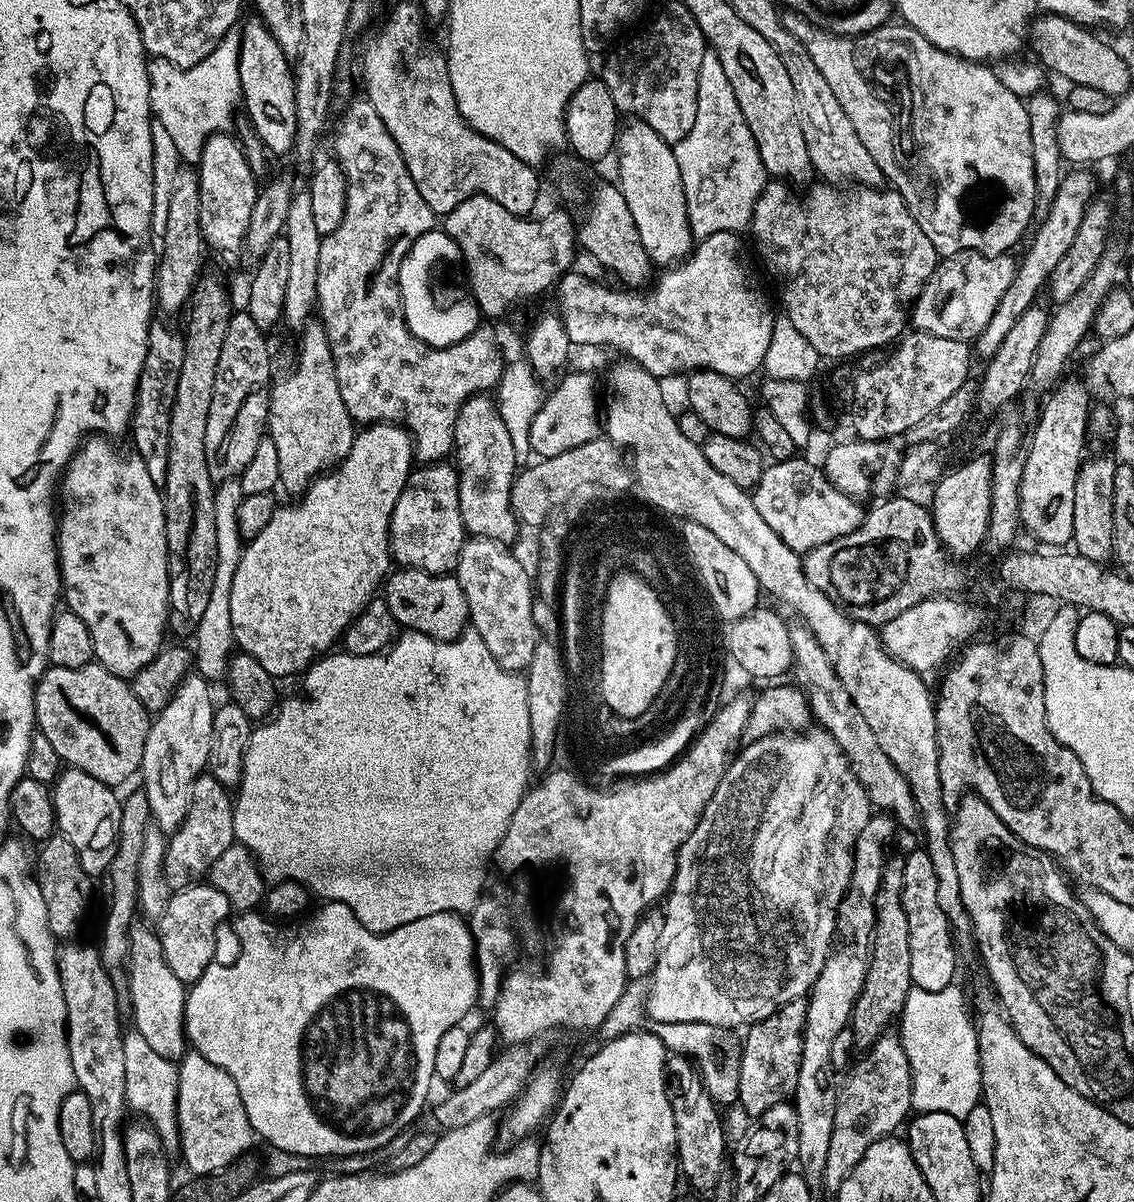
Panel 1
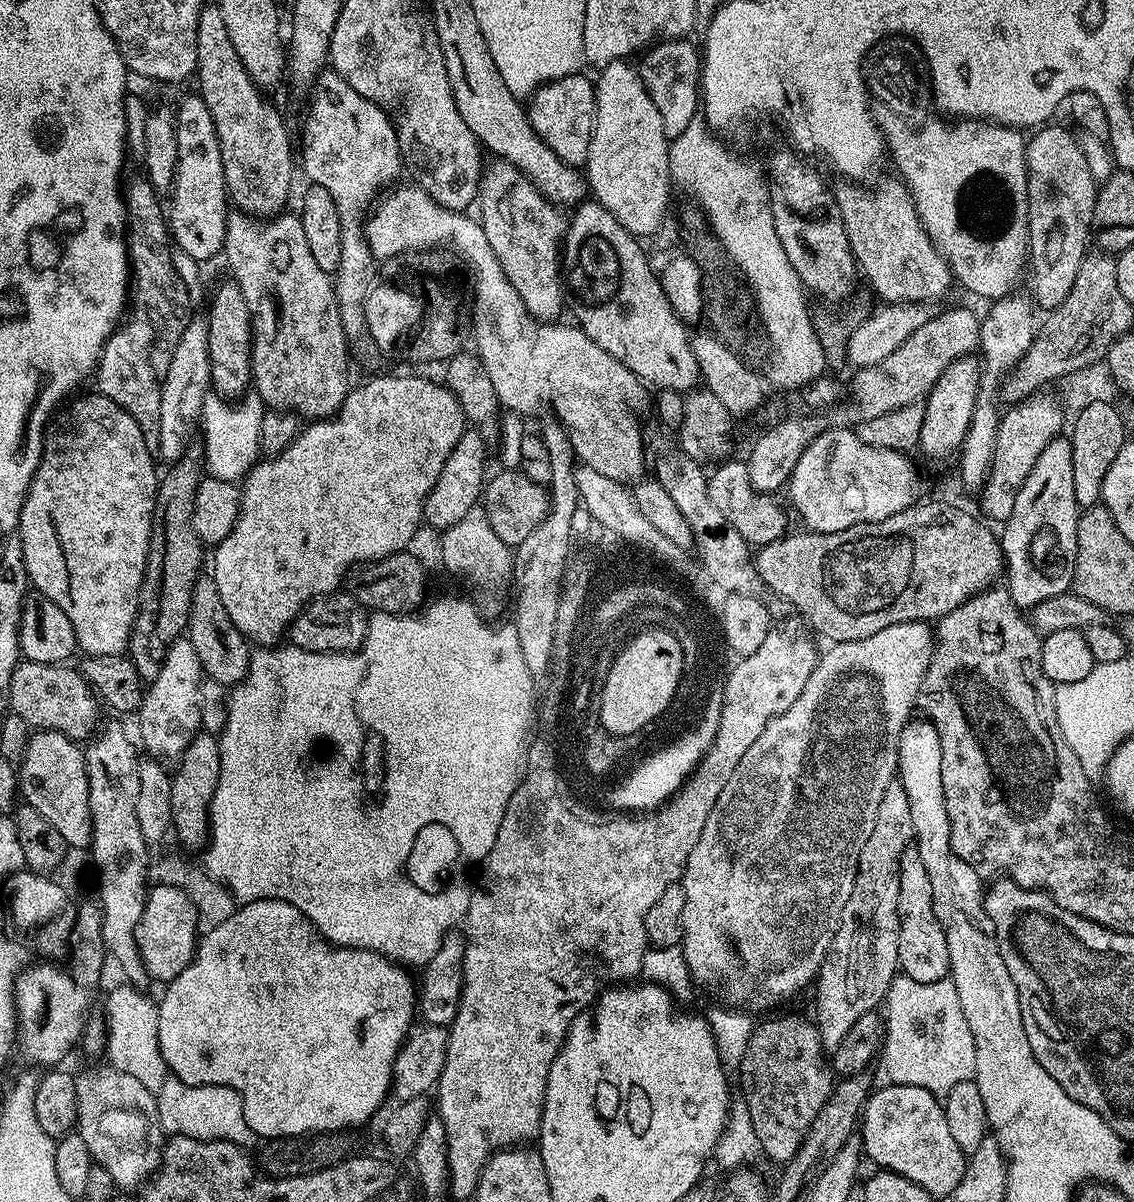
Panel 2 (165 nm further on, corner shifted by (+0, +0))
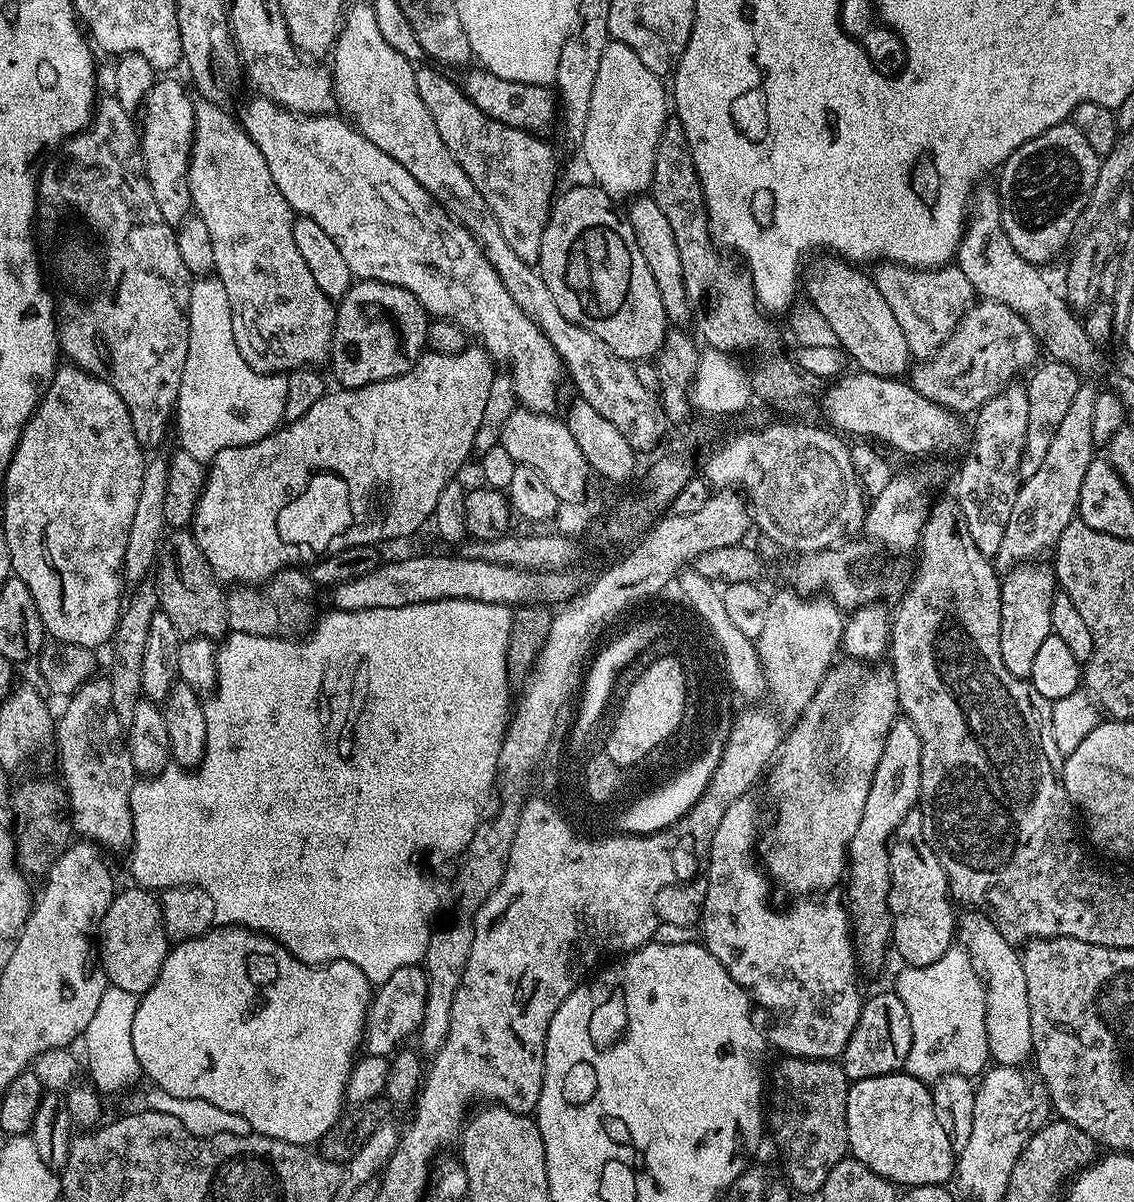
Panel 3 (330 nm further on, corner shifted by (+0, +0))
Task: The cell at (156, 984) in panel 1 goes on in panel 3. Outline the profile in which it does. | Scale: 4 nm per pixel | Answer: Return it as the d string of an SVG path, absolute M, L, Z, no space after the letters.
M106 678L88 680L72 696L67 697L64 713L59 713L54 733L54 752L60 755L63 787L68 793L68 806L72 817L72 831L85 841L98 844L109 853L120 852L132 842L132 811L130 794L138 773L128 753L125 729L114 714L114 701L110 699L110 682Z

